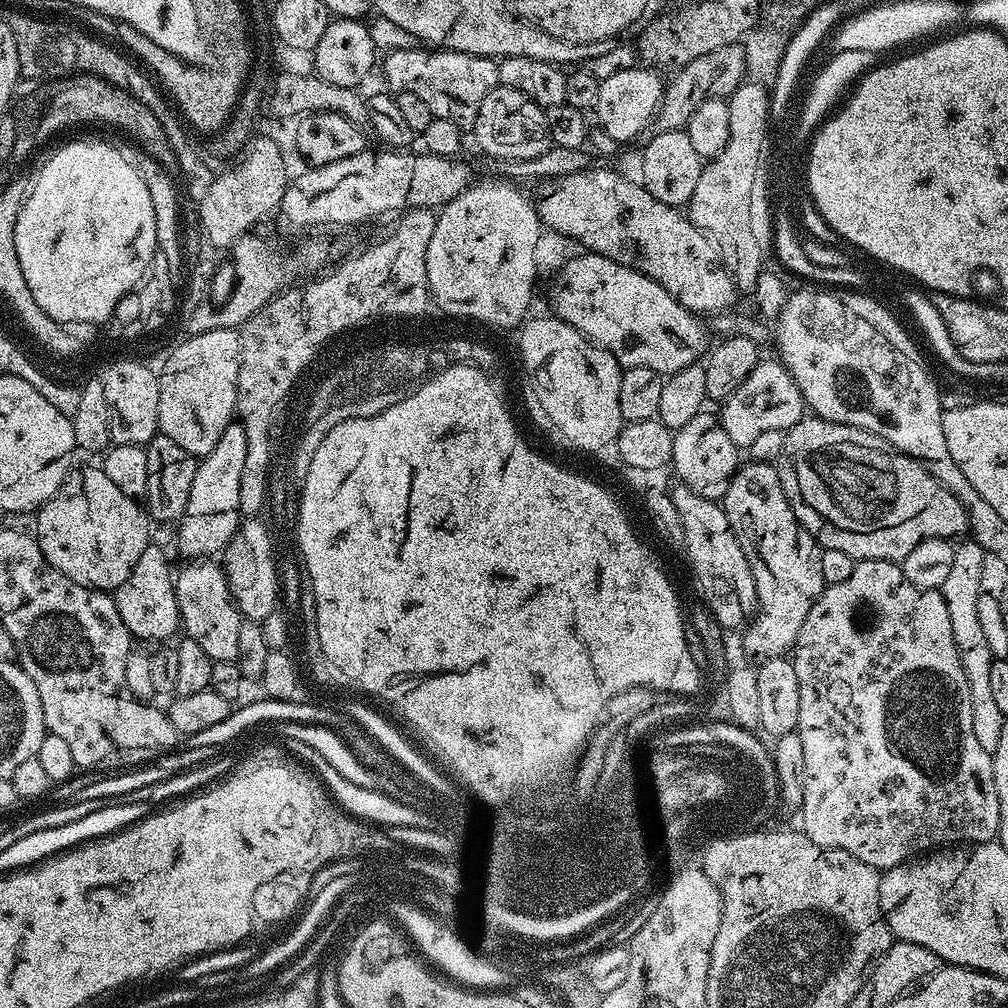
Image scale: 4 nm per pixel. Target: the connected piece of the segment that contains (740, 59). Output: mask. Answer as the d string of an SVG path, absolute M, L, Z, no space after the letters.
M740 42L718 47L694 58L694 61L677 69L673 73L674 78L667 81L660 108L650 126L651 133L656 135L683 129L702 102L727 99L734 89L740 87L746 75L745 48Z

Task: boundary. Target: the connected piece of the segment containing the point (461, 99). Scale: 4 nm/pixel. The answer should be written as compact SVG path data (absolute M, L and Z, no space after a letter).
M421 46L416 49L394 50L388 52L383 57L384 60L384 80L389 84L393 93L409 92L418 98L422 98L422 102L426 102L426 106L430 106L430 114L437 120L445 120L446 122L454 122L454 126L458 126L461 130L471 129L472 124L478 118L478 106L482 106L482 98L486 98L486 94L490 94L490 90L494 90L500 84L500 66L495 59L487 56L472 56L470 53L453 52L447 50L433 50L428 46Z

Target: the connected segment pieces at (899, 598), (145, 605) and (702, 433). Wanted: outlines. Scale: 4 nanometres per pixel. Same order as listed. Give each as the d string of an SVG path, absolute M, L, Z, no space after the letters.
M861 560L856 565L854 574L846 578L846 582L838 582L825 587L824 593L810 606L810 614L806 614L806 622L802 622L802 630L798 634L796 643L790 653L794 666L794 674L798 674L798 722L796 731L802 738L802 766L804 767L804 807L799 809L798 816L804 825L802 831L805 836L823 848L837 848L846 850L846 854L854 854L858 862L866 862L866 866L877 870L887 870L911 861L921 854L933 850L943 849L945 846L971 846L973 844L987 844L997 839L1000 831L1000 807L998 806L998 790L994 786L994 770L992 769L992 753L982 750L978 738L974 738L974 722L970 718L970 682L966 678L966 670L962 670L962 658L958 658L958 646L954 646L954 630L950 626L950 613L946 610L946 598L935 588L919 588L906 578L903 567L890 560Z
M156 542L148 543L146 550L142 550L134 570L130 570L130 578L126 578L122 586L115 588L114 599L118 606L118 614L122 614L126 630L137 641L168 642L176 631L181 631L174 568L168 565L167 554L156 545Z
M701 410L686 426L675 429L674 450L672 451L671 471L676 471L676 480L686 485L694 494L707 500L723 501L726 490L732 481L732 475L741 467L741 449L730 442L730 434L722 430L719 415Z

